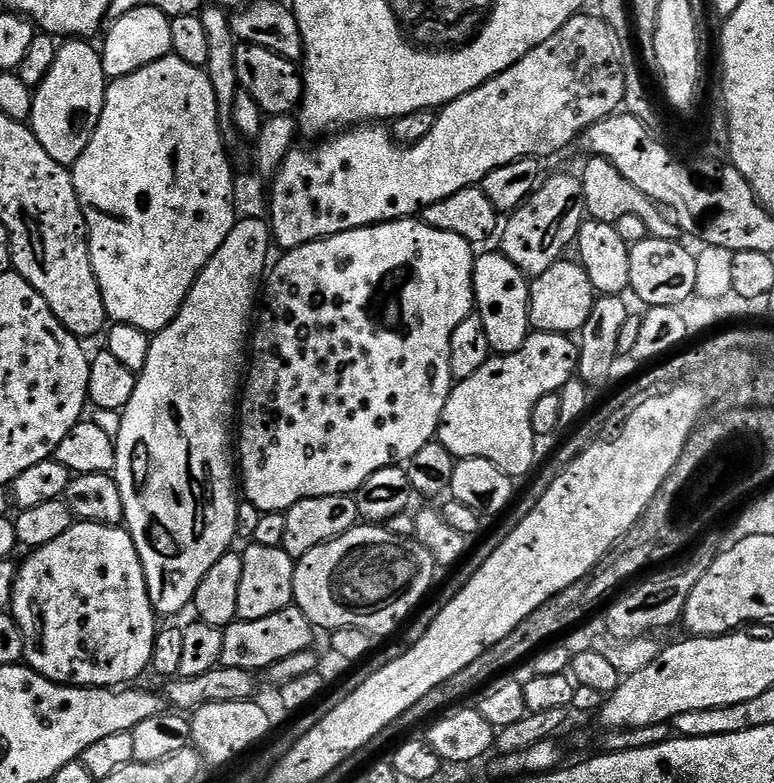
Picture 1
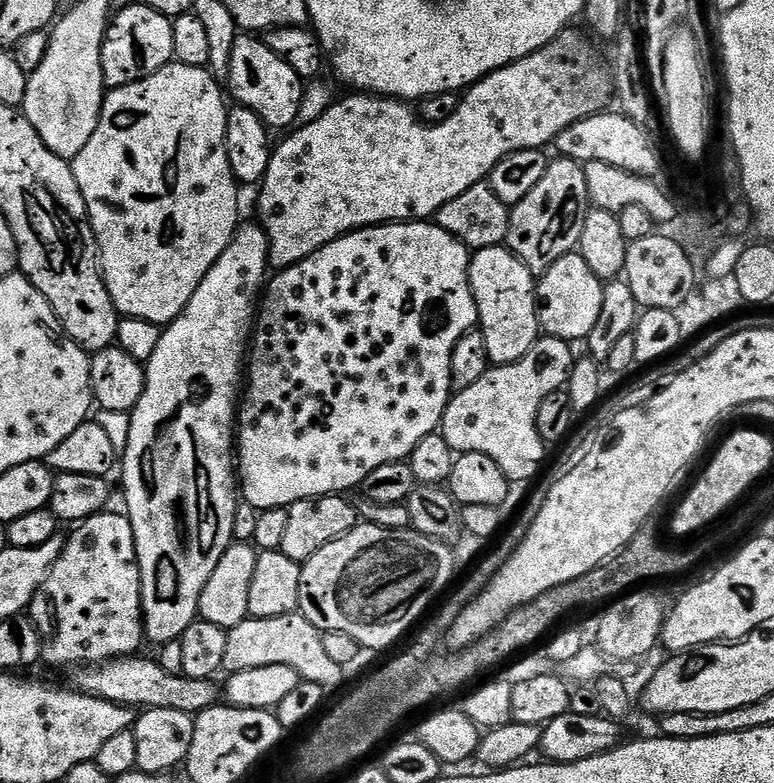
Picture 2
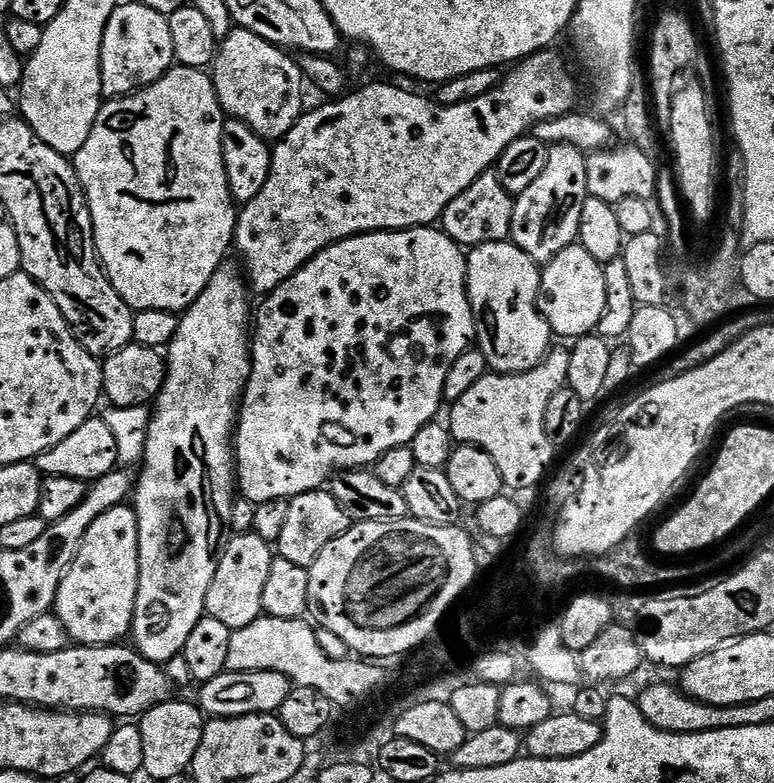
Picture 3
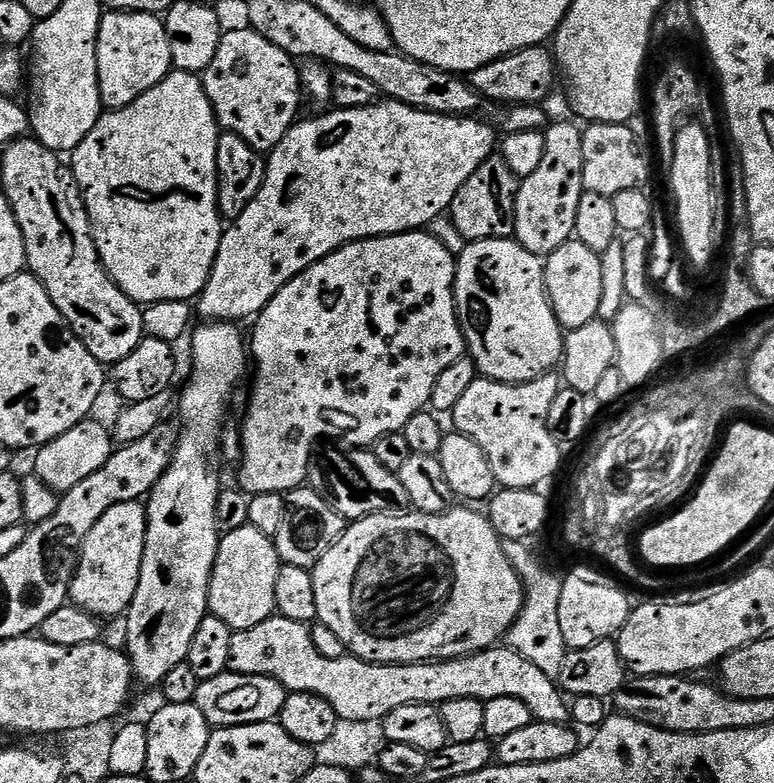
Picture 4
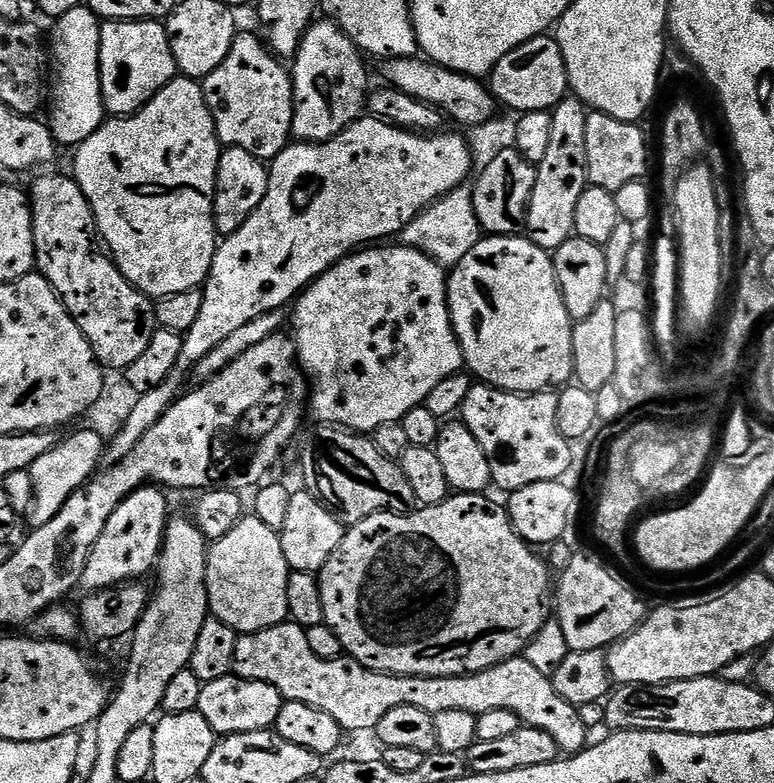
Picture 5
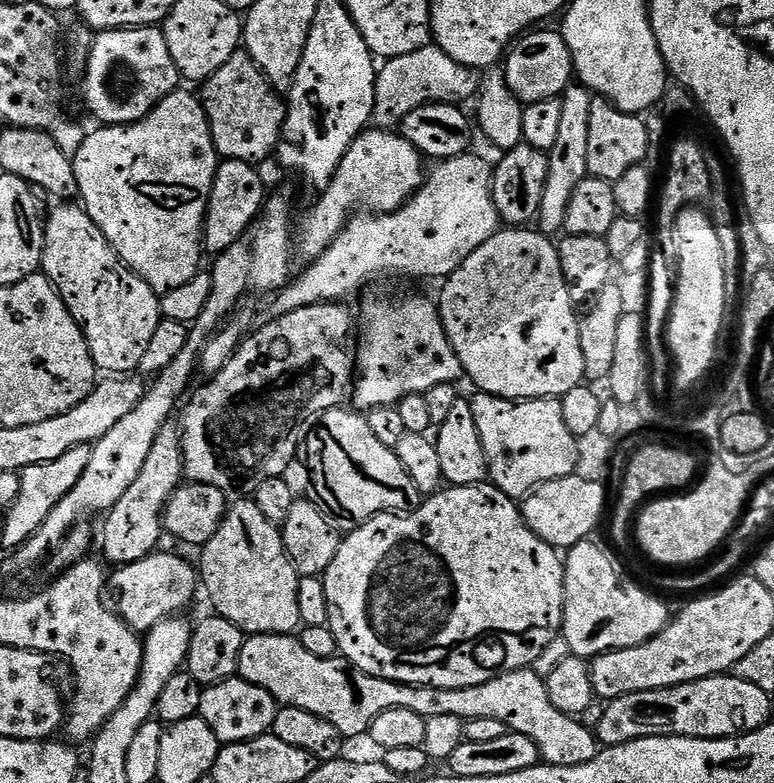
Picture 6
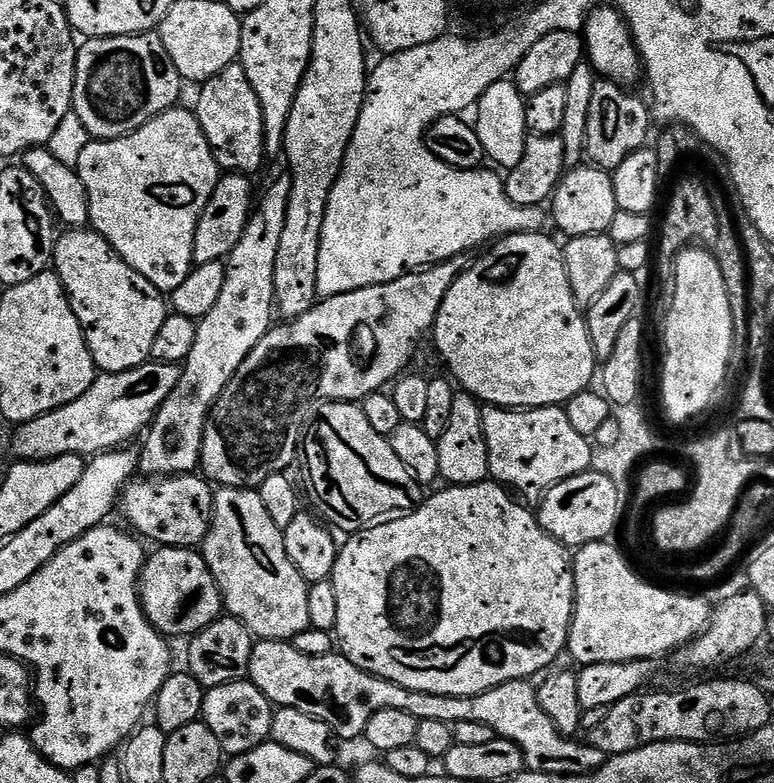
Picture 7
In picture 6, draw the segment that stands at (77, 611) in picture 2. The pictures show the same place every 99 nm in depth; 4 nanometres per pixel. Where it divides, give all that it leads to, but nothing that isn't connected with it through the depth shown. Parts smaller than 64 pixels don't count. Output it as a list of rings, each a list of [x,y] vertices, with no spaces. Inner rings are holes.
[[[169,422],[162,426],[158,438],[154,438],[150,458],[146,458],[146,466],[142,466],[142,474],[138,474],[134,486],[130,486],[130,490],[126,490],[126,494],[122,494],[122,498],[118,498],[118,502],[106,514],[105,520],[108,521],[104,524],[103,559],[109,565],[112,563],[112,566],[119,566],[138,562],[161,547],[164,508],[184,479],[180,429],[175,423]]]

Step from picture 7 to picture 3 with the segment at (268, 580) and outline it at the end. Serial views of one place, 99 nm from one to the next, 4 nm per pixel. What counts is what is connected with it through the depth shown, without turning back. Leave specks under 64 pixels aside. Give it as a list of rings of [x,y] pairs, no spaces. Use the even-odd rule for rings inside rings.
[[[236,534],[233,540],[223,545],[216,562],[214,582],[210,582],[210,590],[204,599],[205,613],[225,626],[238,629],[250,626],[262,615],[262,590],[266,587],[266,577],[270,574],[270,566],[274,559],[273,545],[267,544],[254,534]]]

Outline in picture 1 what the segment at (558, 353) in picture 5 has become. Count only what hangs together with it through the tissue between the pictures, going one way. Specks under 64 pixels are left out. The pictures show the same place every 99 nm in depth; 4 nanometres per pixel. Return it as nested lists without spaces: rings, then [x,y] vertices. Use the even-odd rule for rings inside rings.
[[[493,250],[493,252],[484,252],[475,257],[472,266],[472,289],[476,295],[474,301],[475,311],[482,318],[482,322],[486,326],[486,334],[490,338],[490,346],[493,353],[505,356],[511,352],[517,352],[525,342],[527,342],[530,329],[528,327],[528,285],[529,277],[522,274],[522,270],[518,270],[518,266],[514,266],[514,262],[510,262],[510,258],[506,258],[503,252]]]

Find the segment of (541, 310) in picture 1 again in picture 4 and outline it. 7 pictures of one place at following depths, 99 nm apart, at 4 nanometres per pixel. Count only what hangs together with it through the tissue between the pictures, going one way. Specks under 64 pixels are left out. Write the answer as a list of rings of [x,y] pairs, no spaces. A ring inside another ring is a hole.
[[[578,239],[567,240],[544,260],[544,281],[548,301],[561,328],[571,330],[578,326],[586,326],[586,322],[597,319],[598,306],[602,302],[600,253],[590,250],[590,246],[582,246]]]

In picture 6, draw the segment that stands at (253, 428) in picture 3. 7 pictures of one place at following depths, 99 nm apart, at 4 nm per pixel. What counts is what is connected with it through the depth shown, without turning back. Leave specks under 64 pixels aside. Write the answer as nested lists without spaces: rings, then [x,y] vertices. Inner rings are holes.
[[[404,296],[401,300],[368,300],[364,310],[360,345],[354,348],[358,371],[350,392],[353,409],[369,414],[376,408],[391,408],[407,396],[423,396],[434,386],[456,384],[464,376],[464,367],[458,362],[458,354],[454,354],[454,346],[450,346],[435,299]]]

